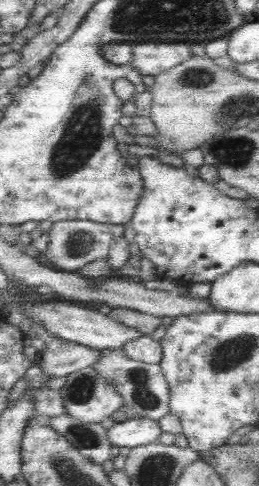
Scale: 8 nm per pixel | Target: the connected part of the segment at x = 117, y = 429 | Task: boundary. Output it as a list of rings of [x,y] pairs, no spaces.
[[[136,418],[122,423],[116,423],[108,430],[107,438],[111,446],[141,447],[158,442],[162,430],[157,421],[147,418]]]

